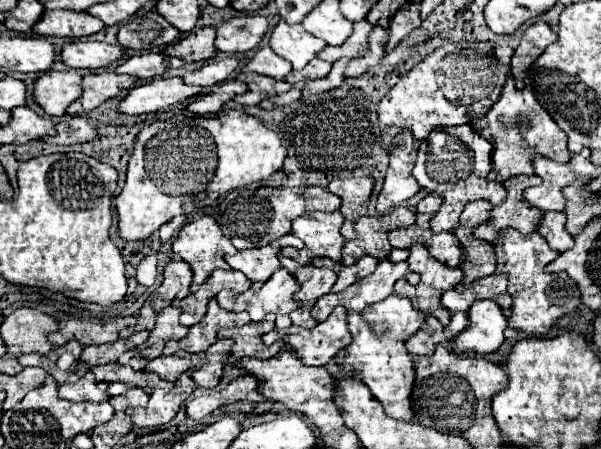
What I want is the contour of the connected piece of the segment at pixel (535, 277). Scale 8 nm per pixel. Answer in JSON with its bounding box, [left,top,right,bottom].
[494,229,580,337]

